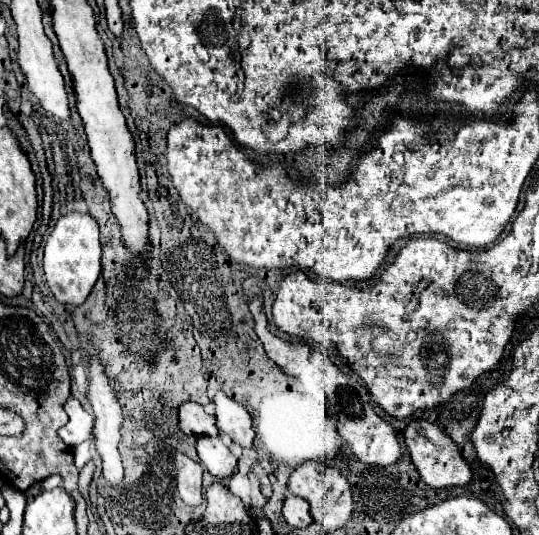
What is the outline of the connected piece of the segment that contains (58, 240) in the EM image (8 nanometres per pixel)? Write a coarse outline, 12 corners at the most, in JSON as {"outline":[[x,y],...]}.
{"outline":[[59,217],[43,269],[59,303],[89,297],[101,273],[97,221]]}

